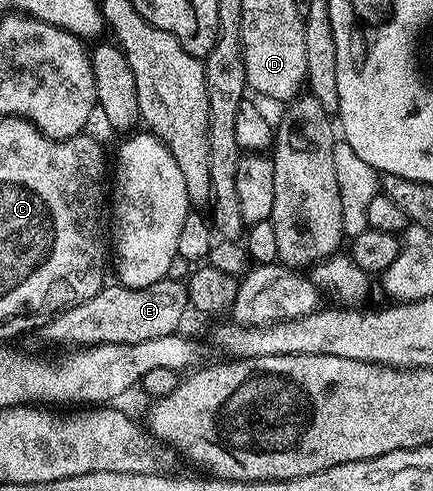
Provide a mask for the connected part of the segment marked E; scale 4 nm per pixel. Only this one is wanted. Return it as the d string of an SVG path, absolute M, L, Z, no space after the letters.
M173 276L159 279L155 284L147 288L127 288L120 284L106 284L101 287L91 300L83 300L83 304L67 308L57 315L52 322L40 327L39 334L50 338L53 342L73 342L76 347L100 346L102 342L107 344L139 344L143 340L159 340L159 336L167 336L178 329L185 310L190 309L189 292L184 281L176 282Z

